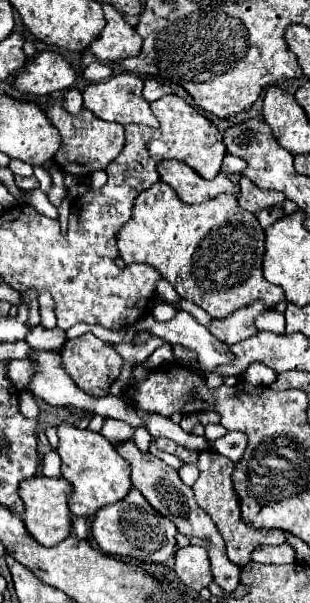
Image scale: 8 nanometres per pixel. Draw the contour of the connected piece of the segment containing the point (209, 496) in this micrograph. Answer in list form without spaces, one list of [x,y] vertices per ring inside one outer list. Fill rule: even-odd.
[[[203,450],[199,452],[197,458],[197,468],[199,468],[199,478],[193,484],[193,492],[197,498],[197,504],[211,516],[211,520],[215,522],[217,530],[221,532],[223,540],[225,540],[225,548],[227,548],[227,556],[233,564],[237,566],[245,566],[251,560],[251,552],[253,548],[259,546],[277,546],[277,544],[285,544],[287,542],[287,534],[279,528],[273,530],[249,530],[237,514],[237,492],[233,488],[233,470],[235,470],[235,462],[231,462],[229,458],[217,454],[215,450]],[[205,490],[205,500],[201,498],[201,492]]]

